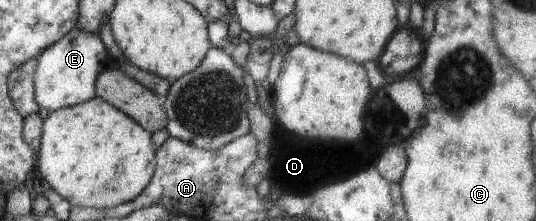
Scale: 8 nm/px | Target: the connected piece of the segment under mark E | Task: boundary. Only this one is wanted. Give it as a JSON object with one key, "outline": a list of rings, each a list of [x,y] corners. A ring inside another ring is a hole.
{"outline":[[[72,28],[37,56],[33,72],[34,100],[49,112],[69,107],[95,96],[96,76],[112,62],[98,33]]]}

